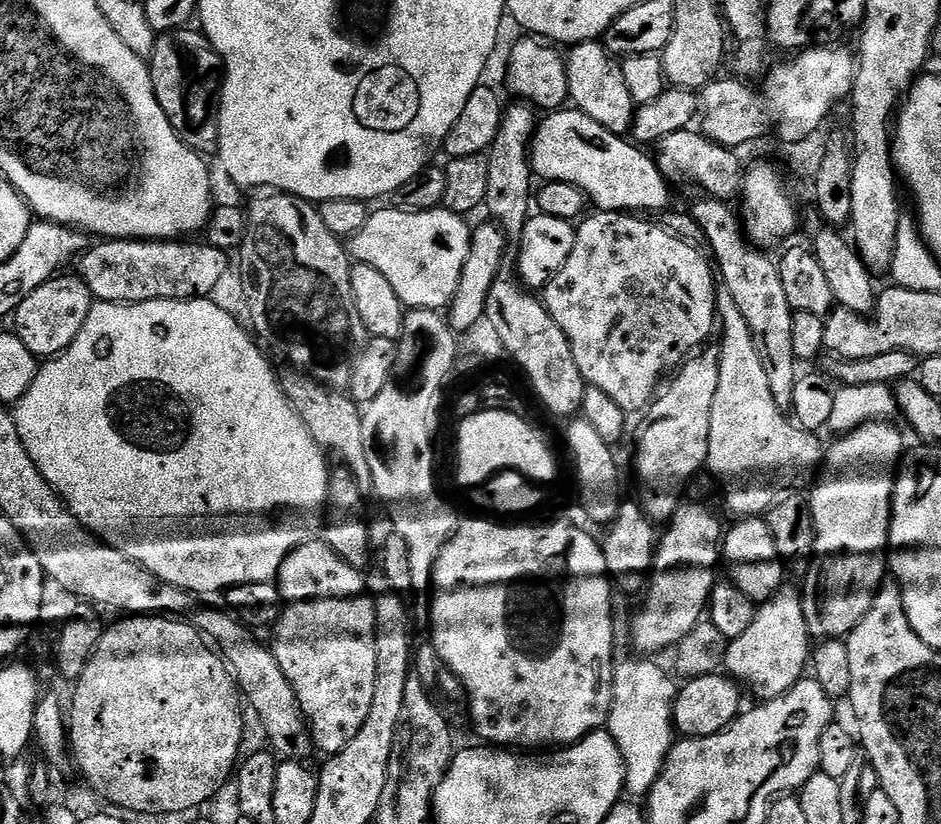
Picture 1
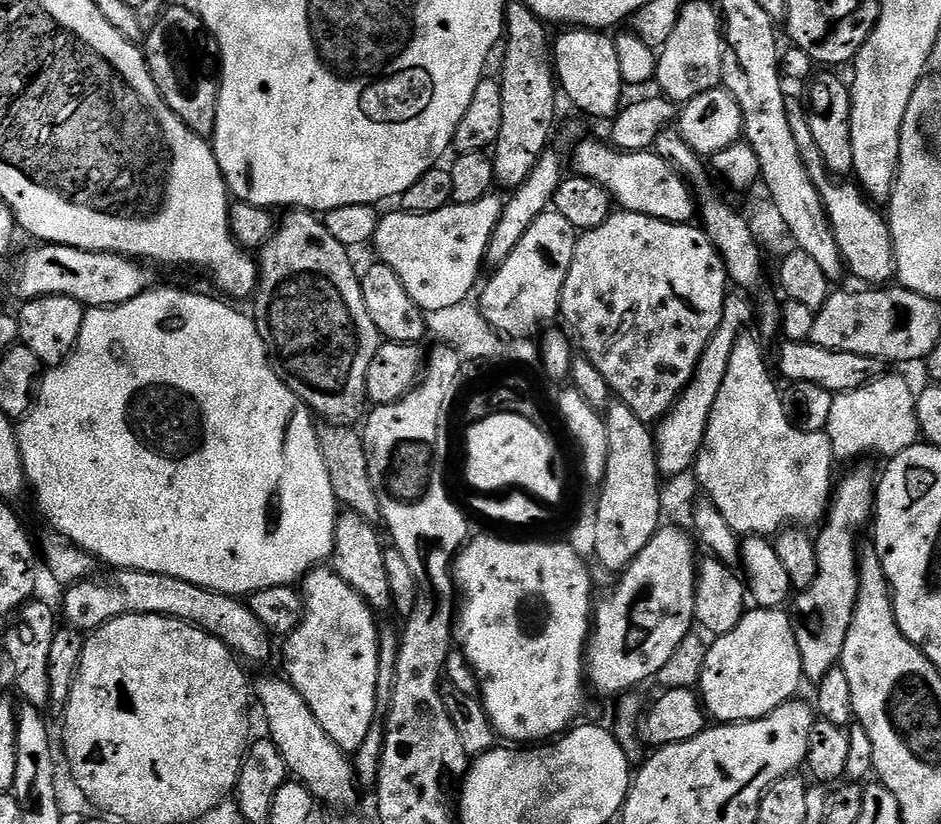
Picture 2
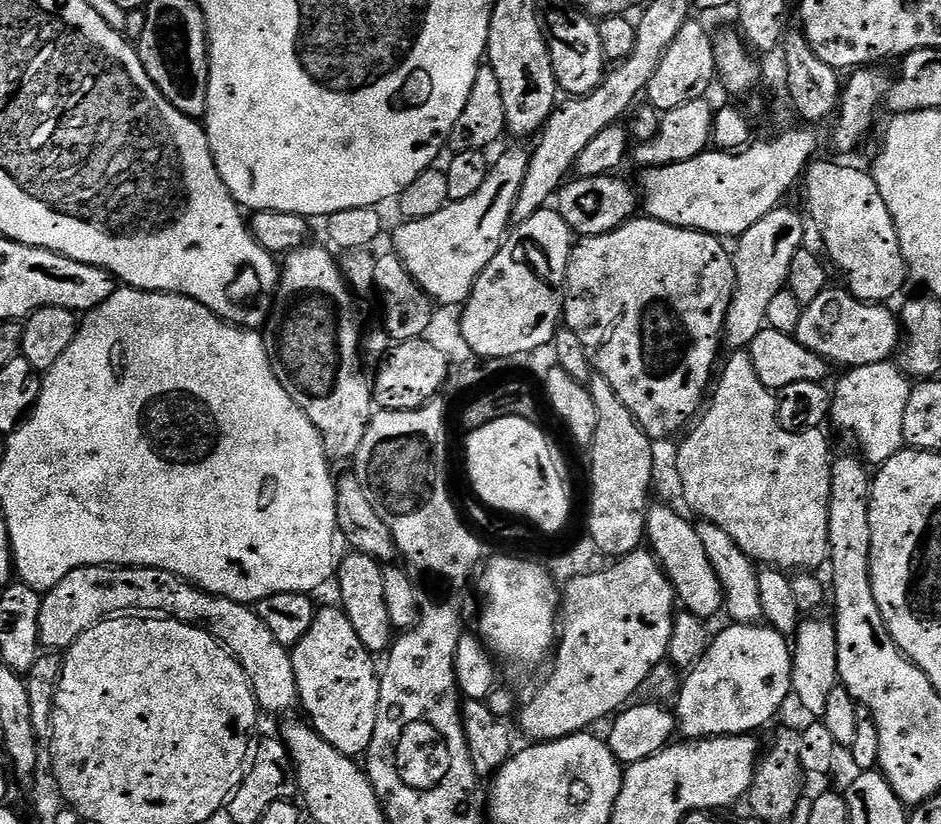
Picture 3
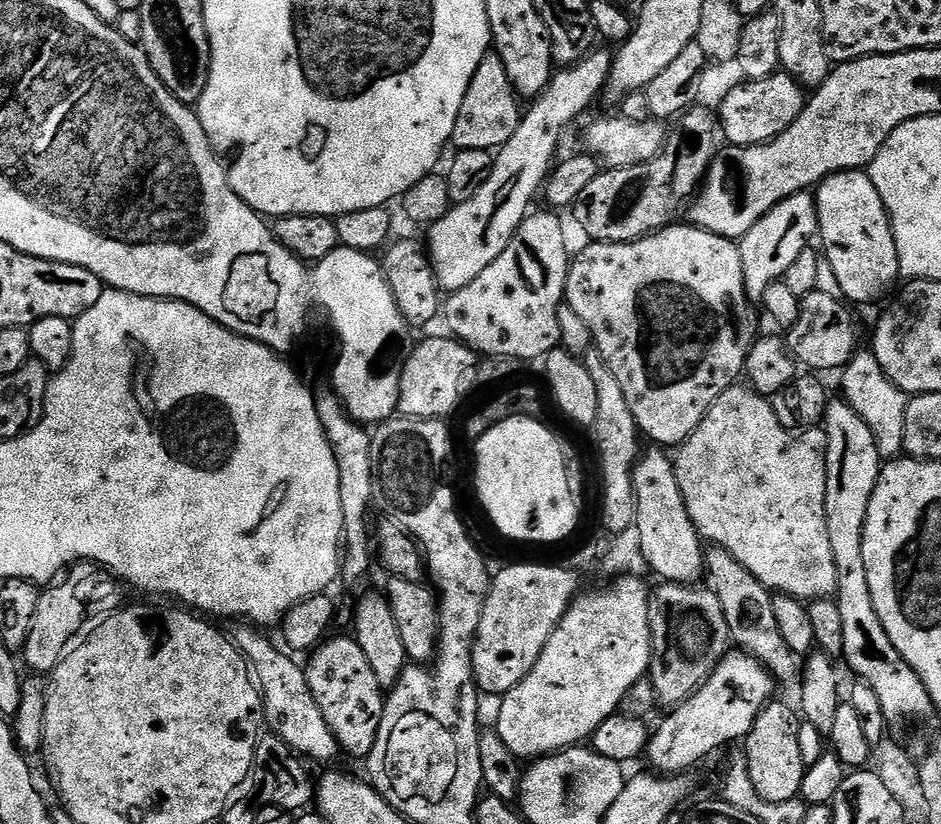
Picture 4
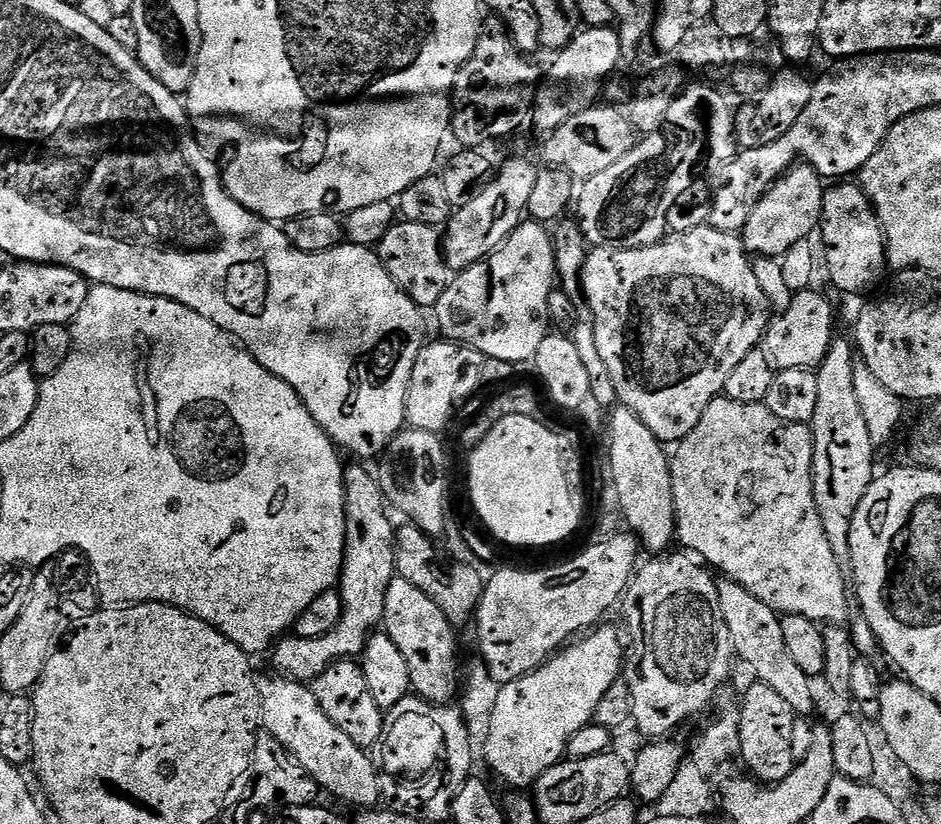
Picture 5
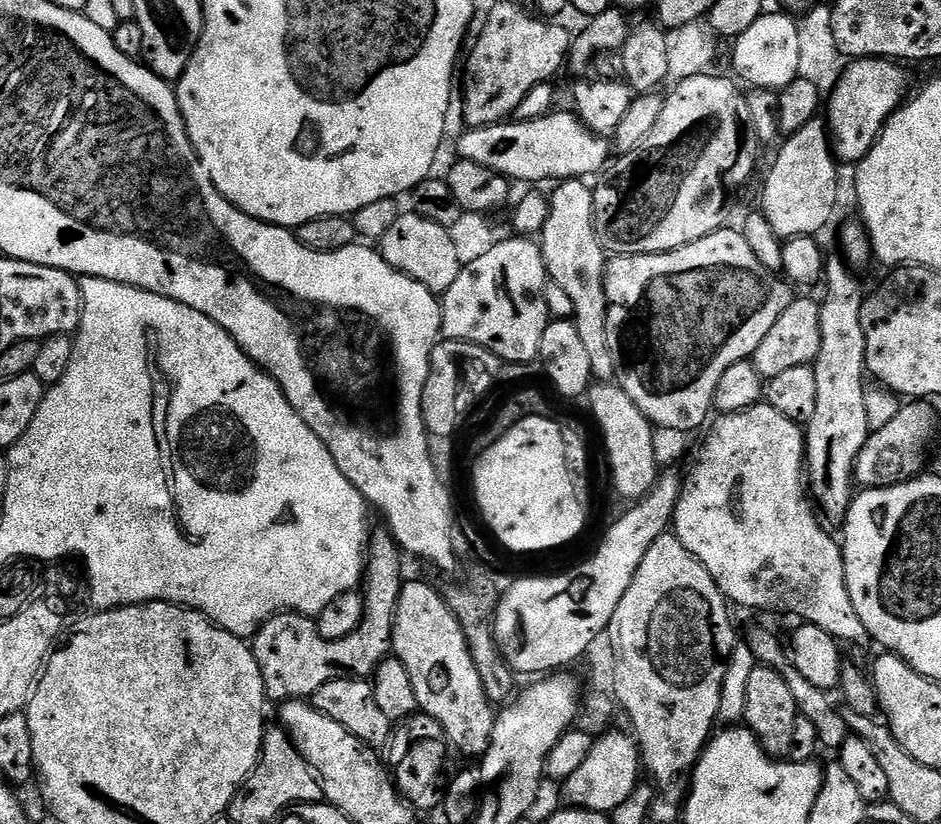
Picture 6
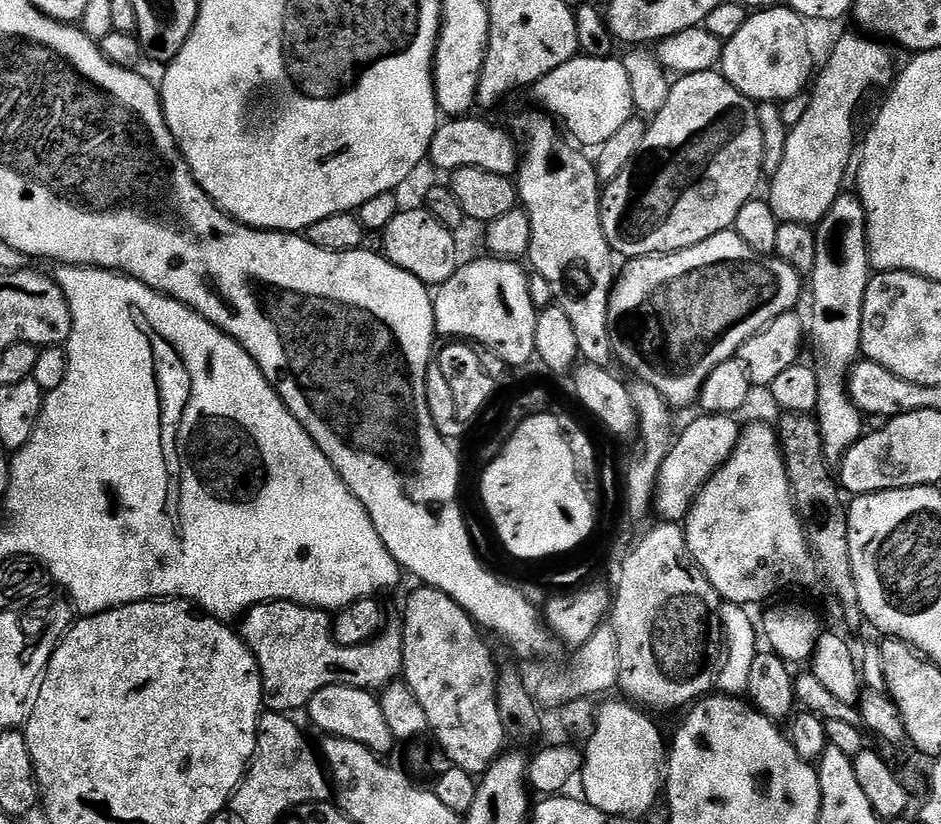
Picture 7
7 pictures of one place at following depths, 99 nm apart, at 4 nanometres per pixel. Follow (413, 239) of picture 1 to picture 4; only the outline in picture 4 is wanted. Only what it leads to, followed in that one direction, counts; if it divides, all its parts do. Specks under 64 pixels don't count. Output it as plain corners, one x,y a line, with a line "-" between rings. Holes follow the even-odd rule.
593,50
577,64
561,67
544,93
531,101
532,109
523,113
518,130
514,130
514,138
495,153
492,173
482,182
482,190
478,190
470,202
453,204
445,216
427,229
428,257
436,281
445,293
470,286
470,282
506,250
520,223
529,215
532,199
538,196
554,167
556,147
564,136
564,127
574,123
595,102
596,95
605,91
608,75
612,72
612,57
611,51

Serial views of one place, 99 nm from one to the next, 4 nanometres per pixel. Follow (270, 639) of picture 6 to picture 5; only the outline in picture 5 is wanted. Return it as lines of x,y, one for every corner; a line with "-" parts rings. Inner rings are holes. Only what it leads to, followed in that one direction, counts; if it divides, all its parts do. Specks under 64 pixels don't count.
352,462
344,470
344,509
346,510
346,542
344,564
340,568
338,591
342,598
340,624
322,638
300,638
285,635
271,649
272,664
281,677
301,682
316,680
339,660
351,660
363,653
366,642
381,627
386,610
386,590
396,575
397,525
388,517
390,505
384,489
375,475
367,472
365,465

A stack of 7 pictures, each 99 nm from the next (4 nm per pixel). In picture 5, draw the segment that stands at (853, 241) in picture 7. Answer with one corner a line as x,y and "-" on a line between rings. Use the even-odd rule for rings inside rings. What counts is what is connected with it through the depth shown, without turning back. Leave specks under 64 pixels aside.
841,338
833,339
826,358
815,369
818,378
818,403
811,422
814,438
814,462
812,463
812,485
814,506
818,506
818,518
822,518
822,530
826,530
826,542
838,558
841,566
850,560
850,526
866,490
872,484
872,452
874,445
870,427
863,418
862,407
854,390
854,348

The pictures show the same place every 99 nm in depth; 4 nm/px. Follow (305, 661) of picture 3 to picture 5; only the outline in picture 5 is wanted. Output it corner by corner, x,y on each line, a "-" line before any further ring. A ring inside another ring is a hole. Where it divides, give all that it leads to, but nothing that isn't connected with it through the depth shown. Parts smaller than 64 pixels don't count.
355,659
339,660
332,664
319,678
311,681
310,687
314,698
318,698
318,706
322,706
322,714
326,714
326,718
330,718
330,722
334,722
334,726
338,726
338,730
348,735
359,748
372,750
383,741
386,714
374,702
366,686
366,678

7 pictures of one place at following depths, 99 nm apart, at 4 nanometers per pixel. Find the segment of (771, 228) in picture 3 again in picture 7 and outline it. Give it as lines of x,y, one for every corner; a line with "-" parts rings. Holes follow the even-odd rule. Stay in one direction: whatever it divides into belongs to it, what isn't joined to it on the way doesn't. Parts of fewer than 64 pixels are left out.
867,35
864,36
844,36
835,41
832,45
832,53
830,54
827,61
822,64
822,67
819,69
820,77
815,77
814,83
811,85
810,91
812,90
812,96
807,97
808,105
806,106
806,114
802,114
802,118
796,124
791,125
788,137
786,138
786,154
782,154
782,162
778,166
778,170
770,178
770,183
772,184
768,188
768,193
766,193
766,199
768,205
774,210
776,219
783,222
789,220
790,222
798,222
799,224
806,224
809,226
815,226
820,223
820,219
826,214
826,210
830,208
836,201
837,197
842,194
842,189
840,188
844,184
844,171
848,168
848,159
853,159
854,148
852,152
852,143
857,143
858,132
856,136
856,111
860,108
860,103
864,100
864,95
867,94
871,88
880,88
883,89
885,86
891,85
894,79
894,68
892,72
892,56
883,48
885,45
881,43
879,39
869,38

